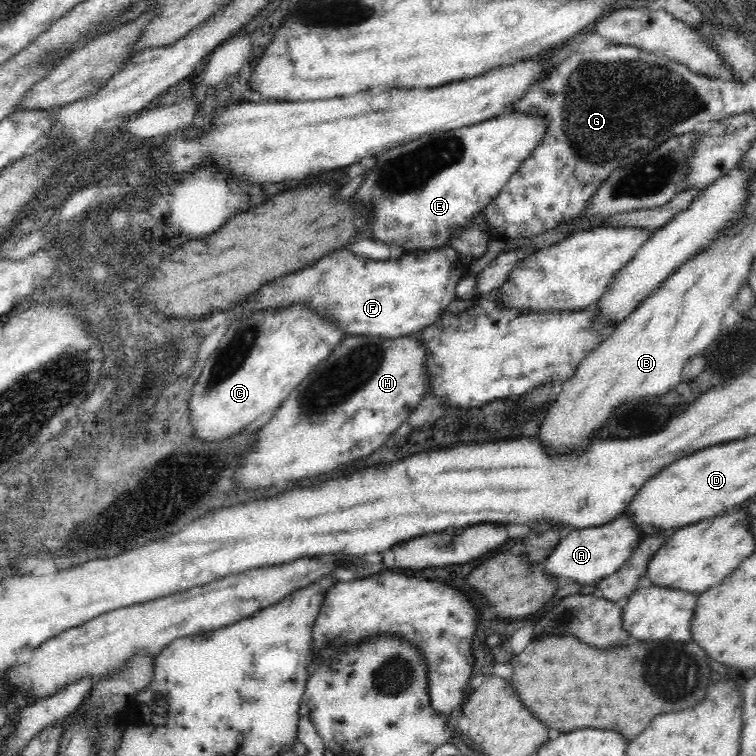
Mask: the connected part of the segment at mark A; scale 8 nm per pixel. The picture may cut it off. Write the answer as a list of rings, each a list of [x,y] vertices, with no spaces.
[[[624,510],[608,525],[564,532],[564,536],[558,541],[552,554],[544,560],[544,572],[547,576],[561,578],[562,581],[594,584],[604,576],[614,574],[638,548],[641,540],[639,529],[631,524],[631,518]]]

